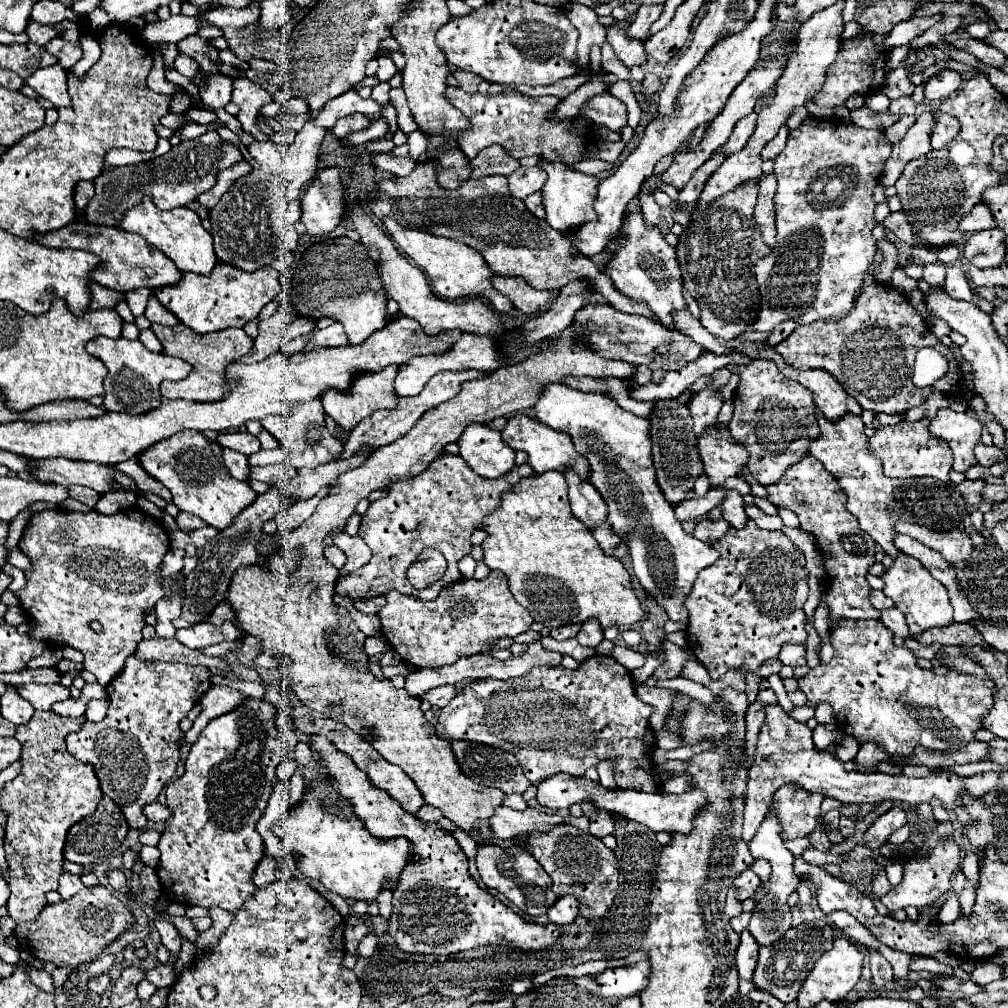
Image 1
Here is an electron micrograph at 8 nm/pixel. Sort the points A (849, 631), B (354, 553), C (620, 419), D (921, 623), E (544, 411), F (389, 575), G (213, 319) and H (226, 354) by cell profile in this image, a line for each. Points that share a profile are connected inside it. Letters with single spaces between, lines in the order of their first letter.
A
B
C E
D
F
G
H

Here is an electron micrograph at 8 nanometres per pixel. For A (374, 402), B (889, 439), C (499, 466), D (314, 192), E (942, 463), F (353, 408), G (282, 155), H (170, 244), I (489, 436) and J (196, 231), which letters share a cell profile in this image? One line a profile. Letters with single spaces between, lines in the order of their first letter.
A F
B E
C I
D
G
H J

